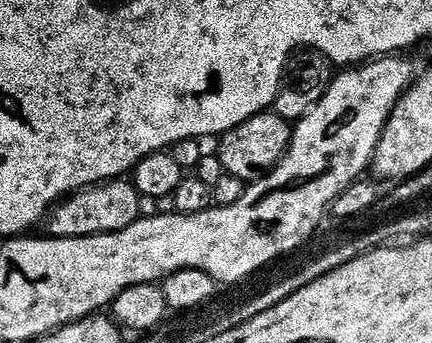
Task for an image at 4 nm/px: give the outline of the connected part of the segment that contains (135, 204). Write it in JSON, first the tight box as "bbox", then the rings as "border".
{"bbox":[46,181,142,239],"border":[[[108,181],[103,185],[87,188],[79,194],[67,196],[52,208],[46,219],[47,234],[54,239],[79,239],[85,235],[109,235],[111,231],[126,229],[141,218],[140,203],[142,196],[132,181]]]}

